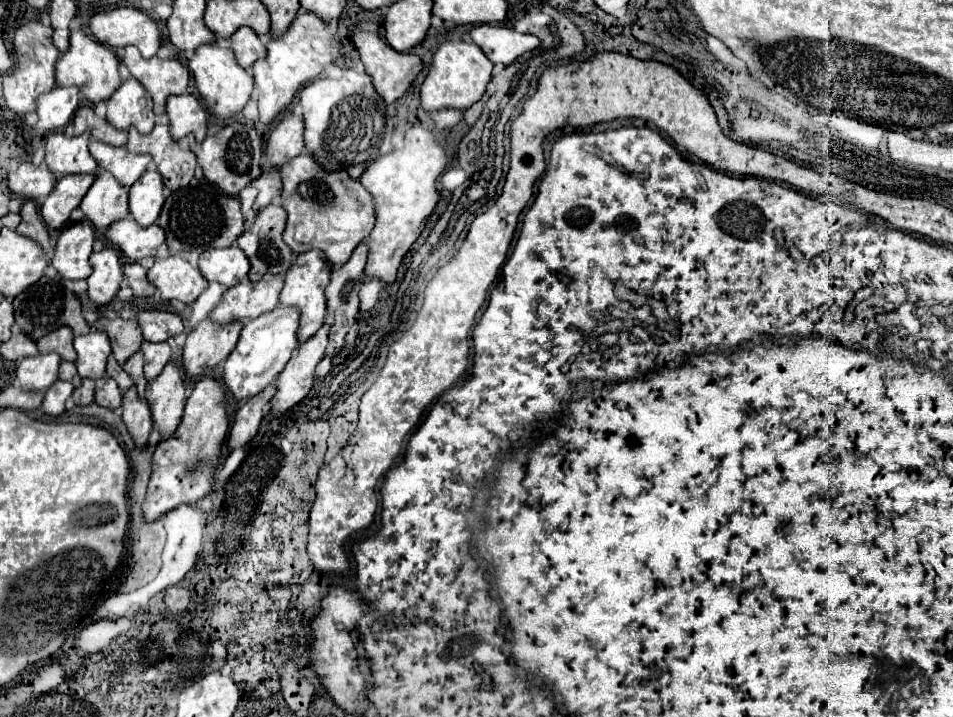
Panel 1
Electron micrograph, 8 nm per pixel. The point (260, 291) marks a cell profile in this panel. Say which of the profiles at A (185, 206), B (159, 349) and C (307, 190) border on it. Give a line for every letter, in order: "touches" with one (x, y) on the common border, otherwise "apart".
A: apart
B: apart
C: apart

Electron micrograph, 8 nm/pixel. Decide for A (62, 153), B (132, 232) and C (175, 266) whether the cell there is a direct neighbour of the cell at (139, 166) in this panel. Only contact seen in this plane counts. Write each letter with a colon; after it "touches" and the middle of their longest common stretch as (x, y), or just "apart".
A: touches (92, 155)
B: apart
C: apart

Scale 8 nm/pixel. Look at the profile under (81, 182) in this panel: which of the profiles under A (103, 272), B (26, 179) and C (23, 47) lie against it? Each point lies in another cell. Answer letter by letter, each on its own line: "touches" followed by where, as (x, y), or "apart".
A: apart
B: touches (50, 192)
C: apart

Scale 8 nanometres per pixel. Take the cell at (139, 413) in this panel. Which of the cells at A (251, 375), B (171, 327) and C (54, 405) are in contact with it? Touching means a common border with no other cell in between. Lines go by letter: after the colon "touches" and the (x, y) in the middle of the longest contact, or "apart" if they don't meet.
A: apart
B: apart
C: apart

